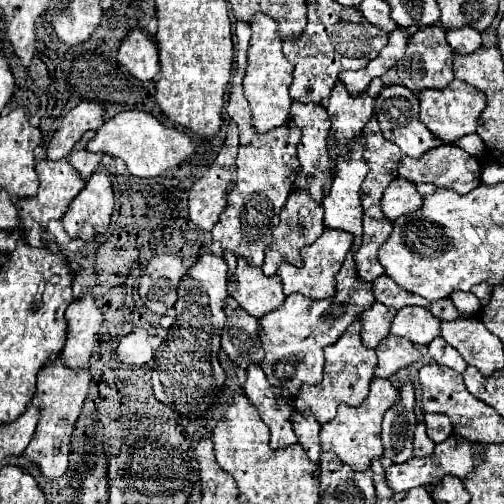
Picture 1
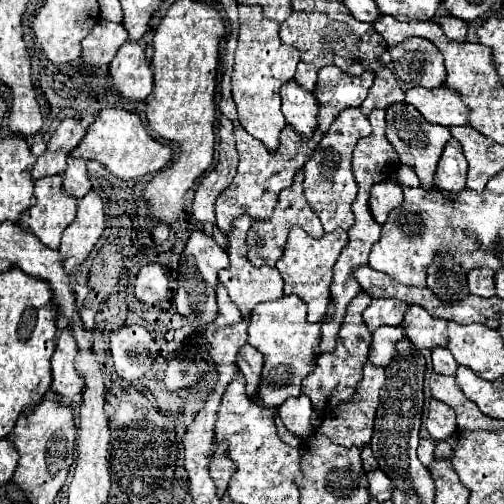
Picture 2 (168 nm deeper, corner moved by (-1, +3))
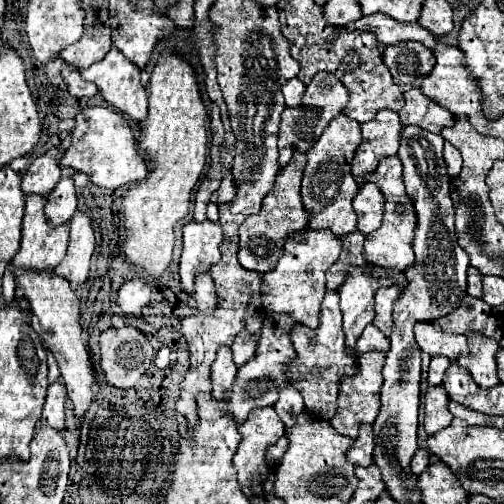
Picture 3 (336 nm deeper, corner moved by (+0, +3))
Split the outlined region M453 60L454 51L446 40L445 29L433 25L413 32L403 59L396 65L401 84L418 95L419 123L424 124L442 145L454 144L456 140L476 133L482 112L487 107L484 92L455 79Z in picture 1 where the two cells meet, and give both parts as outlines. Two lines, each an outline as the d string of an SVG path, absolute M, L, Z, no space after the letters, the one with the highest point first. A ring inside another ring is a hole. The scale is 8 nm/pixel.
M435 25L417 28L407 44L403 59L399 60L396 65L397 74L401 84L418 95L425 89L442 89L451 84L455 79L453 60L454 51L446 40L445 29Z
M453 79L446 88L423 90L418 94L418 100L419 123L424 124L442 145L454 144L456 140L476 133L482 112L487 107L485 93L459 79Z

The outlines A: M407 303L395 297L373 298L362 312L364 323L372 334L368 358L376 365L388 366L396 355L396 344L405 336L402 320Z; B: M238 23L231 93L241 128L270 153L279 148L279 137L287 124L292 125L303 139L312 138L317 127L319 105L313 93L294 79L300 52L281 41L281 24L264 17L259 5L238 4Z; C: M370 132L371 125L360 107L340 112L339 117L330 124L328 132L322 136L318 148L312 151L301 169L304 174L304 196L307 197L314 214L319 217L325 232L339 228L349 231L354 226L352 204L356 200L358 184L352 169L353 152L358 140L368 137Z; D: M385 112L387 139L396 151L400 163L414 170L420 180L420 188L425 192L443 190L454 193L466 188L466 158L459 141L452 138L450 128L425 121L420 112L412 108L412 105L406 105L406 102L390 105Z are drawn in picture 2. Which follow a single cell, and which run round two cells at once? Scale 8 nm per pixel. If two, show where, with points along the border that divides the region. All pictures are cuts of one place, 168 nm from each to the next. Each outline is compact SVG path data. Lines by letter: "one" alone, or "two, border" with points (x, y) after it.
A: two, border (400, 327), (382, 325), (371, 332)
B: two, border (293, 79), (288, 80), (279, 89), (280, 110), (287, 123)
C: one
D: two, border (451, 137), (445, 143), (435, 169), (434, 186), (437, 189)

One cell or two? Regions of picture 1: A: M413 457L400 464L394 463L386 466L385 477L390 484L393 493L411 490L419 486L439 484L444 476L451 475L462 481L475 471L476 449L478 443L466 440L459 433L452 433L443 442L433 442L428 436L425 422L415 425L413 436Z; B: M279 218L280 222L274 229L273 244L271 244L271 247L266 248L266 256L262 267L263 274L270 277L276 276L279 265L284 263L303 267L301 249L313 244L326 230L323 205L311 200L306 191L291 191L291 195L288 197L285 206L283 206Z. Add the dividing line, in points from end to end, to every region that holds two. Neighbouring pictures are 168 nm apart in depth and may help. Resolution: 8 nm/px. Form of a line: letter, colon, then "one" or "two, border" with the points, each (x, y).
A: two, border (436, 443), (428, 455), (413, 457)
B: one

